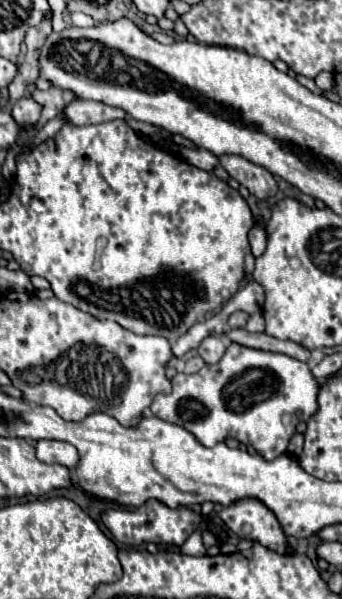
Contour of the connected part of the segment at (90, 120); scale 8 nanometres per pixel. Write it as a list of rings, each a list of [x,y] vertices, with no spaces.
[[[75,100],[65,106],[65,114],[69,122],[81,126],[81,124],[99,124],[109,122],[115,118],[127,118],[127,112],[117,106],[109,106],[95,100]]]

